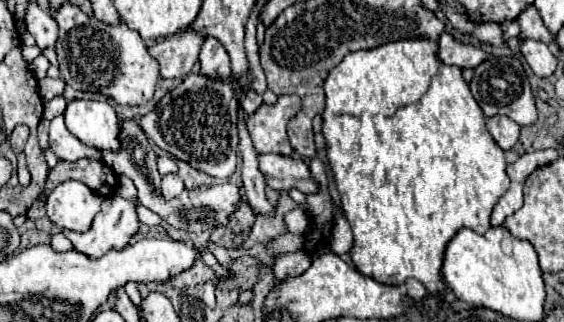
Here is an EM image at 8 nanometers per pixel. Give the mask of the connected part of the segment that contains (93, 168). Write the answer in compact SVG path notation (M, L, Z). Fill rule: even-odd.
M77 160L77 162L59 162L47 178L45 184L45 194L51 194L51 190L55 186L59 186L61 182L67 180L77 180L83 182L85 186L89 186L93 192L101 194L101 196L113 196L117 192L117 176L111 172L111 168L107 168L103 162L95 162L95 160Z

